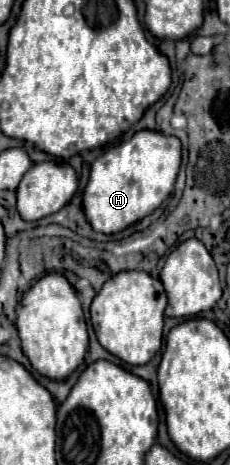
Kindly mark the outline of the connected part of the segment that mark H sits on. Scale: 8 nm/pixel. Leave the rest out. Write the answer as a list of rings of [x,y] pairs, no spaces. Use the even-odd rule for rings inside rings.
[[[137,131],[129,141],[121,141],[109,147],[103,155],[99,155],[93,161],[89,183],[83,191],[83,211],[91,227],[97,233],[113,235],[153,213],[173,191],[179,165],[181,165],[181,141],[177,137],[165,137],[159,131]]]

